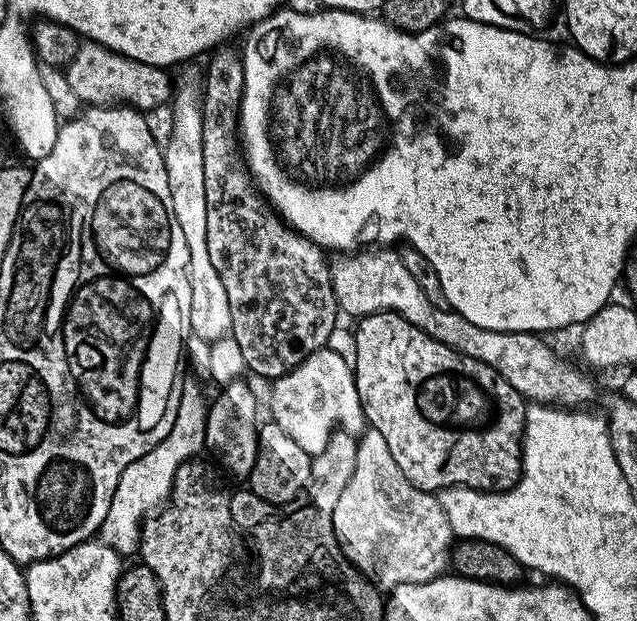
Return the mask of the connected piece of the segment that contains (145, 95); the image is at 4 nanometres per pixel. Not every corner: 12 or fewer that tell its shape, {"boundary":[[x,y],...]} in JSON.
{"boundary":[[80,44],[65,66],[81,102],[168,104],[166,68]]}

